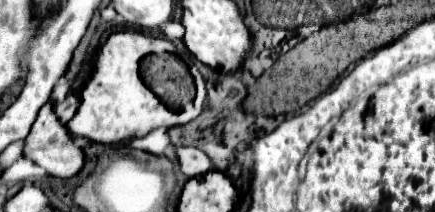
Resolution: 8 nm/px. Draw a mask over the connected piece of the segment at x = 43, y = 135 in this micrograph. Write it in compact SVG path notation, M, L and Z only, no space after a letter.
M50 98L46 102L46 106L40 108L38 112L38 118L26 138L26 148L24 148L24 156L28 156L30 160L34 160L38 166L46 168L52 176L58 176L58 178L72 178L76 176L84 164L86 164L86 154L82 148L78 148L74 144L74 138L72 134L68 132L66 124L58 118L56 110L54 110L54 100Z

